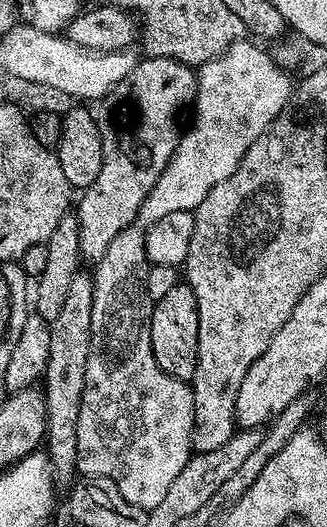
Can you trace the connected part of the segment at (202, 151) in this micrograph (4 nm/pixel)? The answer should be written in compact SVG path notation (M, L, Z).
M249 39L234 41L228 45L224 51L215 59L206 62L196 70L197 75L197 95L193 99L191 112L193 112L193 122L189 125L189 130L180 134L177 142L177 149L173 153L173 158L167 163L163 172L159 175L159 179L153 184L153 190L147 195L147 199L143 203L143 207L137 212L136 223L128 225L123 231L119 231L119 235L115 235L115 239L111 239L111 247L107 247L107 251L103 255L101 261L96 262L95 268L92 270L93 278L93 302L91 303L91 331L89 332L89 350L87 351L87 375L85 376L85 386L83 387L83 399L79 407L79 421L77 423L77 460L75 469L78 474L87 477L106 477L111 479L119 487L119 491L123 495L123 499L127 499L127 503L135 503L135 507L143 510L151 510L159 507L159 503L166 497L171 483L175 483L175 479L179 475L179 471L183 471L183 467L189 462L193 444L191 443L191 435L193 434L193 412L195 411L195 403L193 402L193 386L190 382L180 381L171 375L167 375L159 367L159 363L155 363L155 351L151 347L151 315L155 302L148 295L147 283L150 263L149 256L145 254L145 229L154 225L159 219L163 219L163 215L171 215L171 211L196 211L199 203L203 203L203 199L207 199L207 191L211 191L211 187L215 187L215 183L223 183L223 179L227 179L235 171L235 167L239 167L239 163L243 159L243 155L247 155L247 151L251 147L251 143L255 143L255 139L259 139L273 125L273 120L283 111L283 107L290 99L290 94L286 93L245 93L245 69L253 69L260 63L261 57L263 61L263 53L256 49L254 42Z

